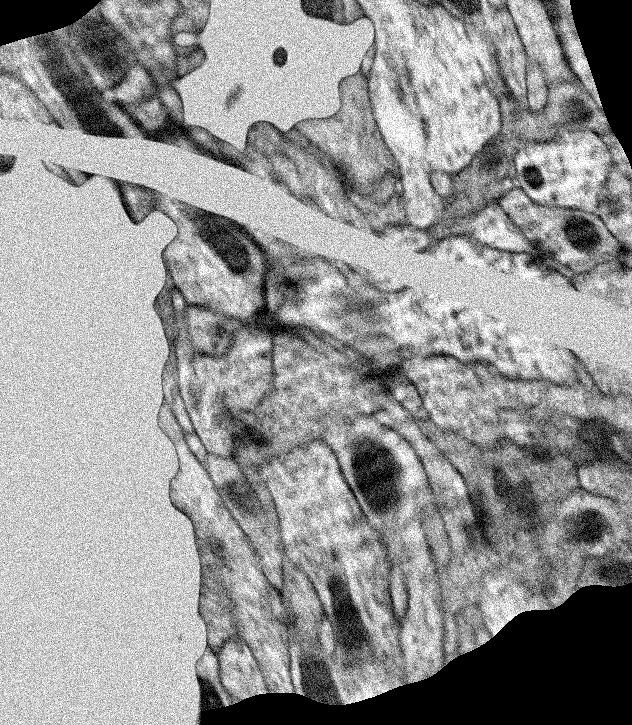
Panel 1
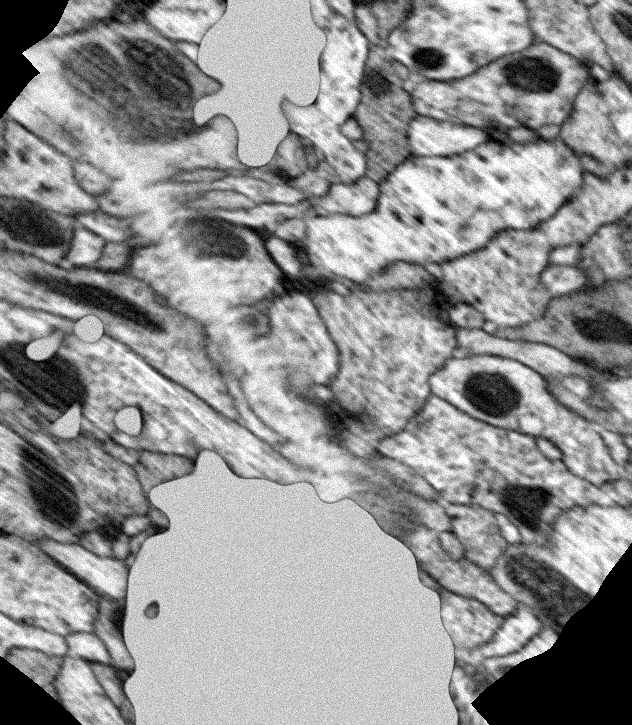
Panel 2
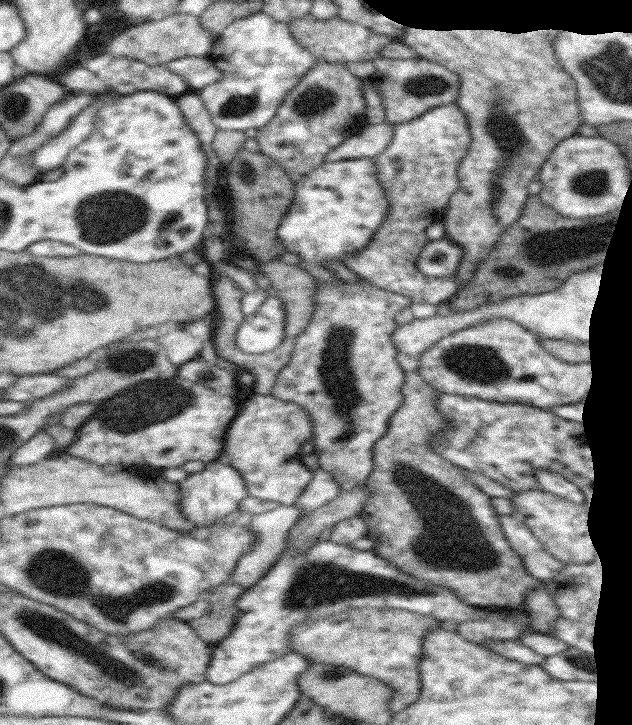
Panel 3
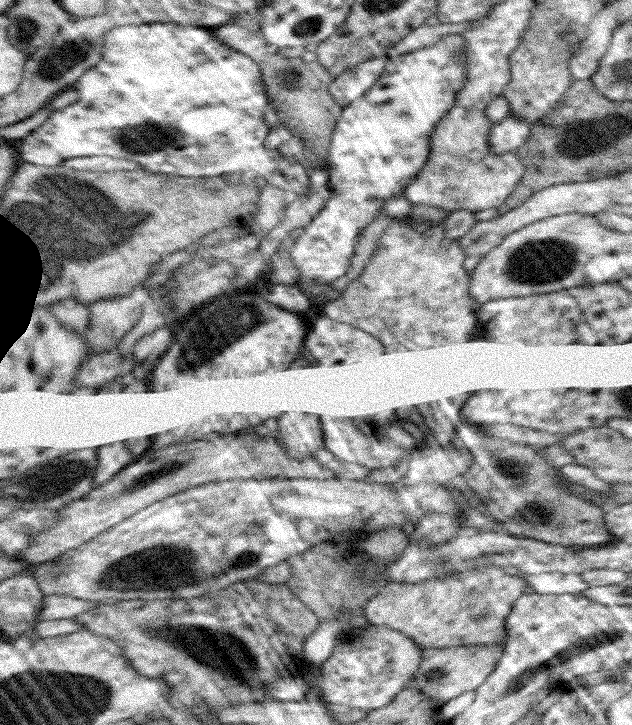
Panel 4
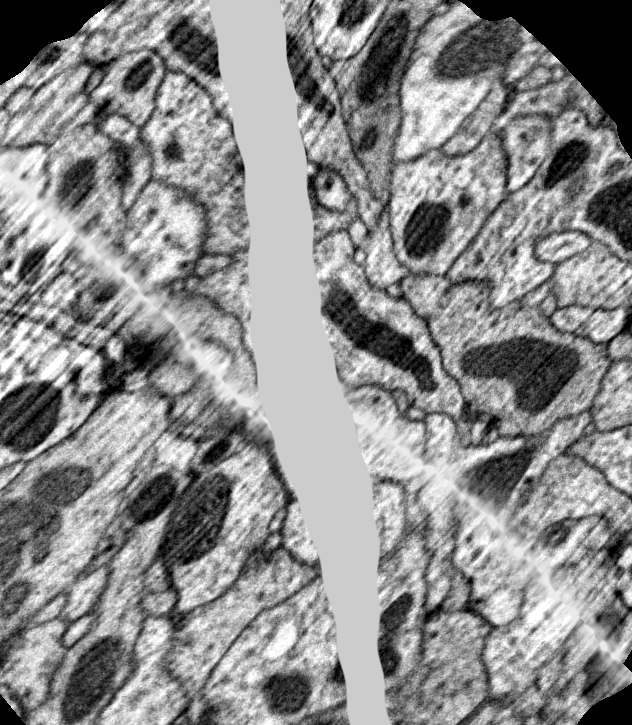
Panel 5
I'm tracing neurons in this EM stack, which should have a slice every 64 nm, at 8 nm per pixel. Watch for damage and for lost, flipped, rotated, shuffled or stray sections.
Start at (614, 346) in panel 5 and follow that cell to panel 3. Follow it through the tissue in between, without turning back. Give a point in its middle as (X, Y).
(542, 607)

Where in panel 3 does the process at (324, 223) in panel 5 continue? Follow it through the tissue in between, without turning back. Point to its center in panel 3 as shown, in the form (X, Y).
(418, 175)

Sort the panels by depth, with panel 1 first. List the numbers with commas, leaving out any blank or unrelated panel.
1, 2, 4, 3, 5

